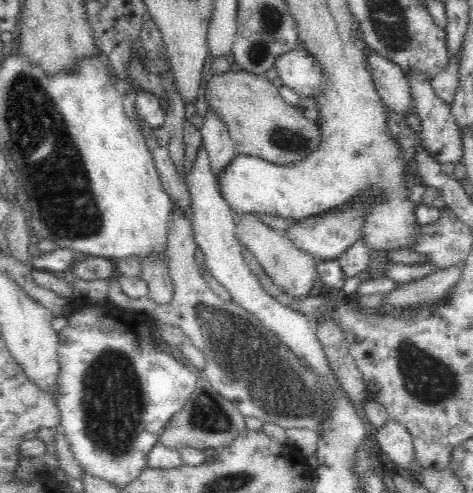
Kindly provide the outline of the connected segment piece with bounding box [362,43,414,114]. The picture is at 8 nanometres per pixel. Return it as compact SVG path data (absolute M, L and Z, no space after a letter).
M364 44L364 62L374 83L376 93L387 108L400 114L414 111L412 95L408 92L405 74L395 62Z

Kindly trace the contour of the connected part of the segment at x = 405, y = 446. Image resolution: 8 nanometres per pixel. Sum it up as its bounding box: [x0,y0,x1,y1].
[376,419,419,476]

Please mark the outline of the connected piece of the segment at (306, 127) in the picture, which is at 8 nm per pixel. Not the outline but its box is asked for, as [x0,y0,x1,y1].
[206,70,321,166]

